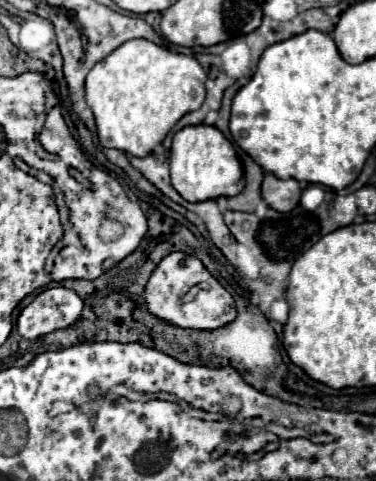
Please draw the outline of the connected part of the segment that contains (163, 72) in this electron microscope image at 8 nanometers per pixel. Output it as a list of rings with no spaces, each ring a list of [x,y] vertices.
[[[142,38],[124,42],[86,76],[86,102],[94,112],[100,144],[138,158],[148,156],[184,114],[202,106],[204,84],[206,72],[194,56],[172,54]]]

